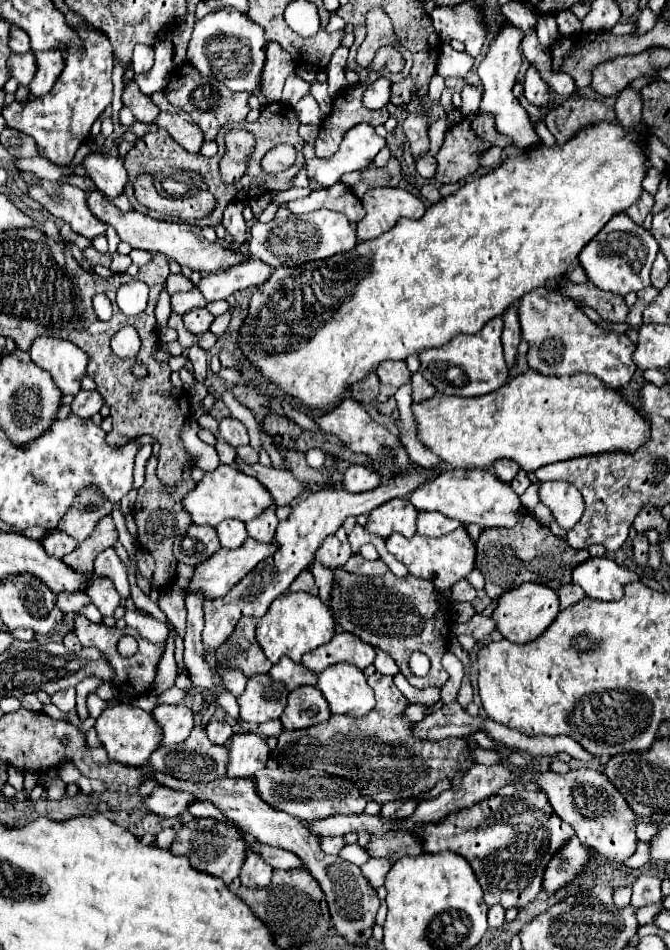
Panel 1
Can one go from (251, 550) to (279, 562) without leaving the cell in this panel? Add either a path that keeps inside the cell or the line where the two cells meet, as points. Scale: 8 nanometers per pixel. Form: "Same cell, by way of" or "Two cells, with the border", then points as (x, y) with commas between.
Two cells, with the border (234, 586), (248, 573), (253, 572), (263, 560), (278, 552), (279, 543), (275, 540)

